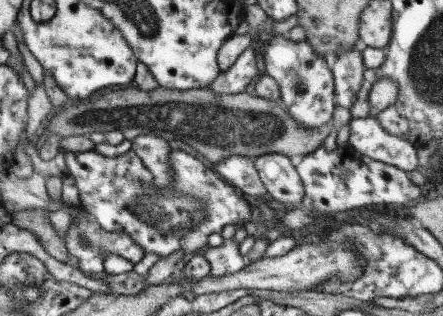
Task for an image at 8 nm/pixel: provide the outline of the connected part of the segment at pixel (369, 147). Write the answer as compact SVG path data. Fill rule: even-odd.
M389 79L377 81L377 83L371 87L371 91L369 91L369 105L371 105L369 117L351 117L351 121L347 123L347 125L349 125L347 145L349 145L353 151L357 151L359 155L365 155L365 157L375 159L375 161L383 161L383 163L387 163L387 165L393 165L393 167L397 167L397 169L407 171L407 173L413 175L415 169L419 167L419 163L417 163L417 147L413 147L413 145L411 145L409 141L405 141L405 139L397 139L397 137L393 137L393 135L387 135L387 133L381 129L379 121L375 119L375 115L377 115L379 111L383 111L385 107L389 107L391 103L395 103L395 97L397 97L397 85L395 85L393 81L389 81Z

